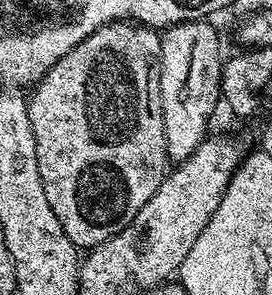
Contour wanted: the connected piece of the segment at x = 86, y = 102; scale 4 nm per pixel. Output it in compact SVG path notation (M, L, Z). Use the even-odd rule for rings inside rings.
M115 20L106 26L99 26L96 32L89 34L82 42L76 42L71 50L67 50L65 56L58 58L56 64L50 66L50 71L42 76L42 81L33 87L34 95L29 95L26 107L28 108L28 120L32 120L32 136L36 136L36 160L40 164L40 180L44 184L44 196L48 196L48 204L52 204L52 212L56 212L56 220L60 220L60 224L64 228L68 240L72 240L74 246L79 248L93 248L99 246L100 243L108 240L114 234L119 234L128 224L132 224L132 220L136 220L140 208L144 208L144 204L148 204L148 200L152 200L152 196L156 196L156 188L160 188L160 184L166 179L168 159L166 156L166 141L164 140L164 108L160 100L160 64L158 63L158 59L161 57L162 34L157 29L141 25L134 20Z

